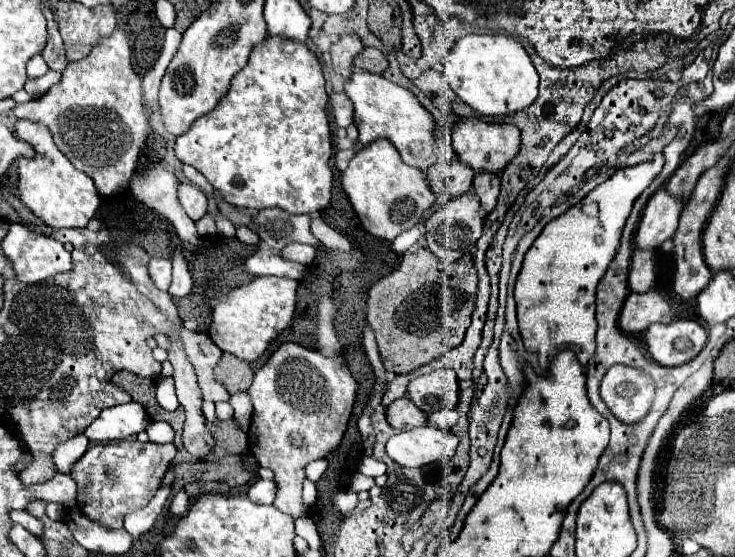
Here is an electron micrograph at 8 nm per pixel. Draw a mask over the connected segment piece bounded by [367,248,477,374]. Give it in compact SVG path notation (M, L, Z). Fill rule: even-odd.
M421 248L415 254L407 252L399 268L387 274L385 278L381 278L369 290L367 322L375 332L385 370L395 372L395 374L407 374L451 350L451 344L443 344L443 336L437 336L435 332L427 332L427 336L411 336L407 328L399 328L399 324L395 322L395 312L399 312L399 304L403 304L403 300L407 300L407 296L411 296L415 288L467 288L467 292L475 292L477 290L477 270L469 254L463 256L459 262L455 262L453 266L445 266L427 248Z

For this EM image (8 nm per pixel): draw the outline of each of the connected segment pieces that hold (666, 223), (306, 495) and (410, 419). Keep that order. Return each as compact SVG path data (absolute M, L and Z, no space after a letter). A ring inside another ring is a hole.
M661 186L643 210L635 244L637 248L657 248L661 242L669 240L679 224L679 214L683 210L681 196L673 196Z
M305 479L303 482L302 498L306 509L310 508L317 498L316 486L308 479Z
M403 396L387 408L387 420L397 430L411 430L415 426L423 426L427 416L409 398Z

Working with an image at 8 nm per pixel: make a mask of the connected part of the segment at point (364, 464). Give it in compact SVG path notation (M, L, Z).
M363 456L363 458L359 458L359 462L357 462L357 470L359 470L361 474L365 474L365 476L377 478L377 476L381 476L381 474L387 472L387 466L385 466L385 462L375 460L373 456Z

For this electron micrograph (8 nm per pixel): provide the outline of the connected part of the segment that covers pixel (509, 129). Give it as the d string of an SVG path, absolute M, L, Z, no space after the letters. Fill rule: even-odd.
M459 120L453 132L453 148L463 164L475 172L501 174L503 168L517 156L521 144L521 132L513 124L487 124L481 120Z

